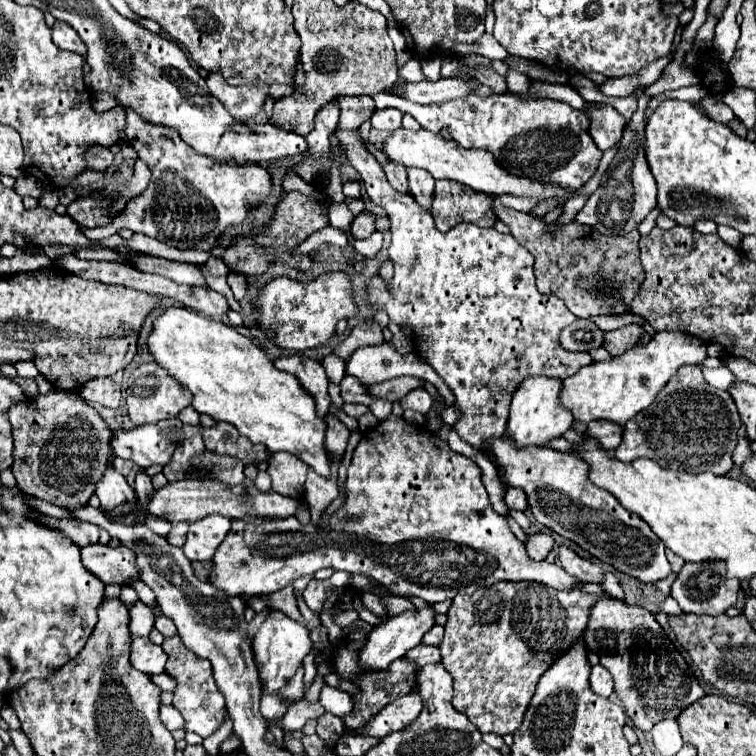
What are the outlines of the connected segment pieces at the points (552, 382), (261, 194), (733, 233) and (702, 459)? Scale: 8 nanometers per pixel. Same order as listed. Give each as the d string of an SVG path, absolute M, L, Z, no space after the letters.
M531 376L521 382L521 386L515 390L511 408L509 408L509 420L507 420L507 432L505 436L513 440L515 448L527 448L527 446L547 446L553 438L563 436L571 424L571 412L561 408L557 402L561 390L561 380L547 378L547 376Z
M131 110L127 112L125 132L139 158L149 166L151 182L143 194L129 200L123 214L109 226L85 228L79 225L91 240L103 240L113 236L119 228L129 228L131 232L147 234L179 250L217 248L221 234L229 226L241 224L255 210L255 204L271 194L271 172L261 164L233 166L229 162L215 162L183 144L175 130L147 124Z
M718 225L717 230L717 234L727 245L736 249L741 248L742 236L737 230L723 225Z
M681 366L675 378L657 394L655 402L625 424L615 458L631 462L647 456L669 470L675 464L689 474L713 470L717 476L723 476L735 466L731 456L737 446L737 430L739 422L731 394L709 386L699 366Z

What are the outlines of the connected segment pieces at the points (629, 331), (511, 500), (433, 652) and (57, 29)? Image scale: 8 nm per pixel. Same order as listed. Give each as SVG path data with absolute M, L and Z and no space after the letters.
M623 326L619 330L613 330L613 332L607 332L605 334L603 348L607 348L611 352L611 356L625 354L633 346L637 346L641 334L643 334L643 328L641 326Z
M509 488L505 494L505 504L515 510L525 510L527 508L527 496L519 488Z
M419 644L419 646L411 648L411 650L405 654L405 660L407 660L407 662L413 662L417 668L421 668L421 666L425 666L425 664L439 662L439 660L441 660L441 654L439 654L439 648L437 648L437 646Z
M55 22L53 24L53 42L57 48L61 50L71 50L77 54L85 54L85 46L83 40L75 34L75 30L71 30L71 26L67 26L65 22Z

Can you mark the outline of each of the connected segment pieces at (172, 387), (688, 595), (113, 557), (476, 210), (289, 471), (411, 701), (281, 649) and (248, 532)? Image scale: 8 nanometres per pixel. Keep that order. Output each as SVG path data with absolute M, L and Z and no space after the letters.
M157 362L141 364L131 376L131 386L127 388L127 414L135 426L157 424L161 418L175 418L183 408L191 406L191 392L185 390L179 382L169 378L167 370L159 368Z
M687 562L671 586L671 596L677 600L679 608L687 614L719 616L735 604L739 588L741 588L739 580L725 580L725 564L723 562L699 562L699 564Z
M91 544L81 548L81 562L105 584L127 586L133 580L139 580L139 568L135 566L135 552L127 546L105 546Z
M437 180L429 212L441 232L447 232L459 222L471 222L481 228L491 228L497 220L495 212L491 210L493 198L493 194L467 190L467 186L451 180Z
M275 452L269 456L267 474L271 476L271 488L281 496L303 498L303 484L307 474L307 464L287 452Z
M419 694L401 696L395 702L391 702L387 708L383 708L379 714L375 714L371 718L371 722L367 722L367 726L353 730L353 734L355 736L383 738L383 736L391 734L391 730L399 732L419 716L421 708L423 708L423 704L421 704Z
M273 610L265 624L259 628L259 632L253 638L253 654L259 668L259 680L263 686L263 692L279 692L287 680L293 678L293 674L303 666L303 658L313 650L313 642L309 636L309 628L291 620L279 610Z
M397 416L379 422L373 432L367 432L357 444L347 472L345 504L331 520L347 528L351 526L351 530L337 530L331 524L301 524L297 518L267 518L267 522L231 520L231 530L213 556L211 584L229 596L271 594L301 576L313 576L317 570L331 566L333 570L371 576L393 594L417 596L435 604L451 600L457 594L471 596L477 588L495 582L533 580L557 590L569 590L579 582L557 564L531 560L525 552L525 544L515 538L503 516L491 508L479 466L463 454L453 452L437 434L433 442L433 432L425 432L421 426L407 424Z

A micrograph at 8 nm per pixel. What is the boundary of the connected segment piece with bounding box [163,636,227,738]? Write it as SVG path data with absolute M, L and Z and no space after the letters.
M171 636L165 638L163 642L163 650L167 652L169 660L165 670L175 676L177 680L177 688L175 688L175 698L173 698L173 706L181 712L181 716L185 718L185 730L187 732L195 732L203 738L211 736L223 722L225 722L225 698L219 692L215 680L213 680L213 672L211 672L211 664L195 654L191 654L189 650L185 650L183 642L179 636Z

